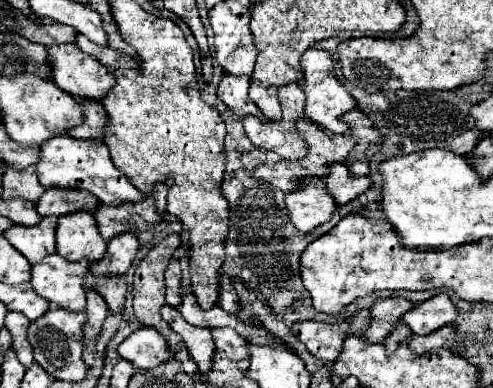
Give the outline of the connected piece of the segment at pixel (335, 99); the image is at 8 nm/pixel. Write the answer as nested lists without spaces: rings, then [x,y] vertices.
[[[319,49],[305,51],[305,55],[301,55],[301,71],[303,71],[301,85],[303,85],[303,93],[305,93],[305,109],[303,109],[305,117],[331,133],[345,133],[349,127],[339,119],[343,113],[351,111],[355,107],[355,103],[353,103],[353,97],[335,79],[331,55],[327,51],[319,51]]]

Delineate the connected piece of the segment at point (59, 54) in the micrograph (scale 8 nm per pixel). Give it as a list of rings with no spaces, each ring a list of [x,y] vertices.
[[[75,43],[47,47],[53,81],[59,89],[75,97],[101,99],[113,87],[113,75],[107,67],[85,55]]]

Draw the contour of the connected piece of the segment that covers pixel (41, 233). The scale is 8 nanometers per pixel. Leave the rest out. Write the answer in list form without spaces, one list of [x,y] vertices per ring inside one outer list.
[[[41,219],[39,225],[21,227],[11,225],[5,229],[3,237],[21,251],[31,263],[39,263],[45,255],[55,253],[55,223],[53,219]]]

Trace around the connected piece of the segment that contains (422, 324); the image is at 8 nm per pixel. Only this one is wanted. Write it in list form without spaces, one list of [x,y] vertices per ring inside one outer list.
[[[437,293],[435,297],[417,303],[411,311],[407,311],[401,321],[411,327],[415,335],[427,335],[443,325],[449,325],[457,319],[457,309],[449,301],[449,295]]]

